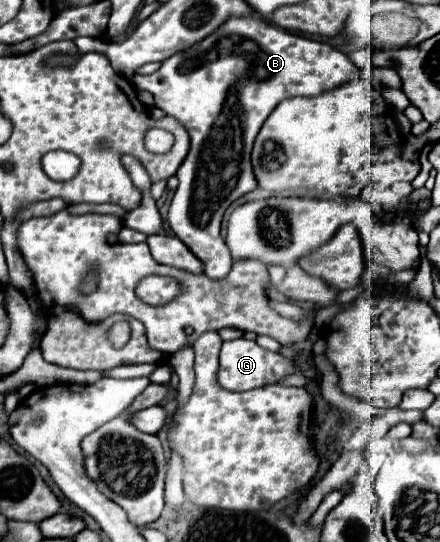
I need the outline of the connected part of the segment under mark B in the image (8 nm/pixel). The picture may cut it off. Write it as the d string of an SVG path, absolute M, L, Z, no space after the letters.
M236 16L230 18L216 34L200 40L186 52L174 54L166 62L162 62L160 70L150 76L132 76L132 82L138 90L148 90L154 96L154 102L168 116L176 118L186 132L190 134L190 152L176 176L180 180L176 194L172 198L172 206L168 212L170 228L176 236L204 262L206 276L212 280L222 280L232 270L232 258L226 242L220 236L220 222L226 208L238 200L240 196L252 192L256 188L256 178L252 174L250 152L254 138L272 110L286 98L294 96L320 96L328 90L334 90L342 84L352 82L354 78L362 78L360 68L340 50L310 40L288 30L282 30L274 24L266 24L254 18Z

